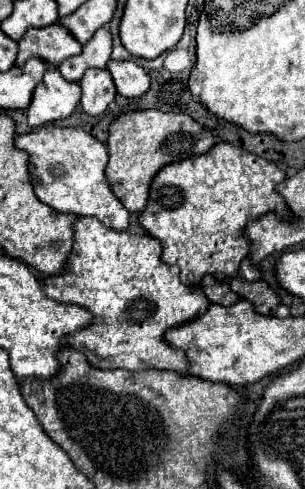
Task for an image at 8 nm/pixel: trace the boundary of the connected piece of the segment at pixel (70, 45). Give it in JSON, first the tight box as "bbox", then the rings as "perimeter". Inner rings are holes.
{"bbox":[17,24,81,66],"perimeter":[[[51,24],[45,28],[29,28],[21,38],[17,66],[25,64],[27,58],[41,58],[49,66],[59,66],[65,58],[81,52],[81,44],[59,24]]]}

